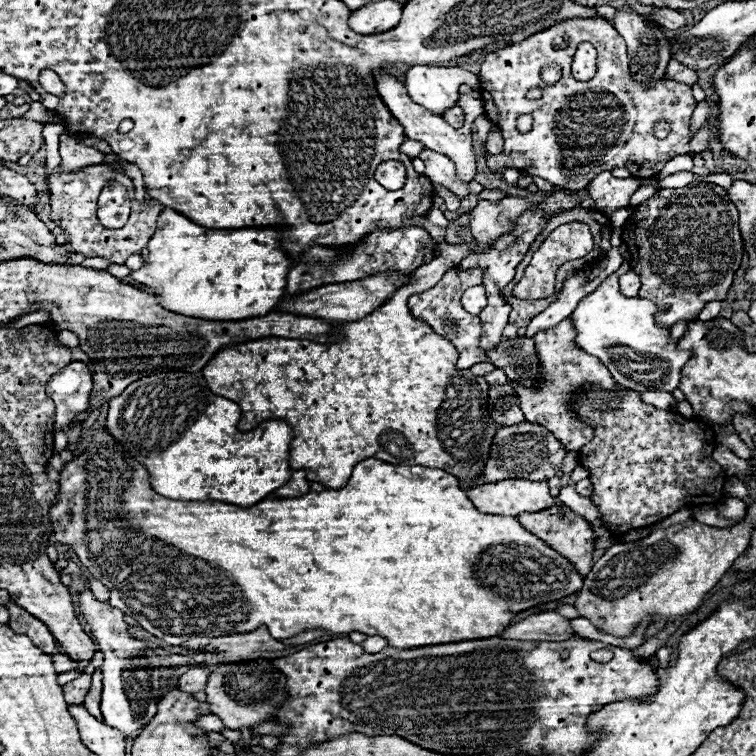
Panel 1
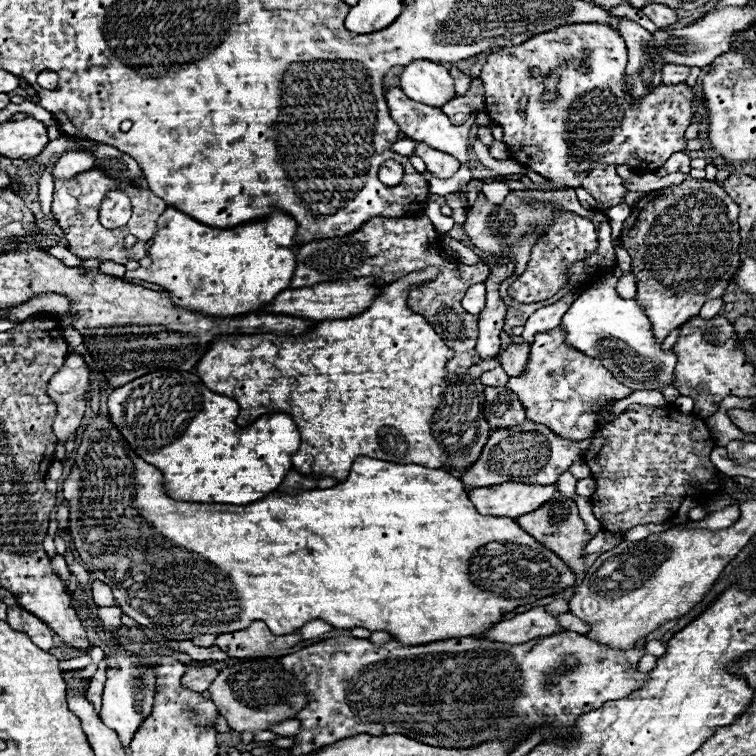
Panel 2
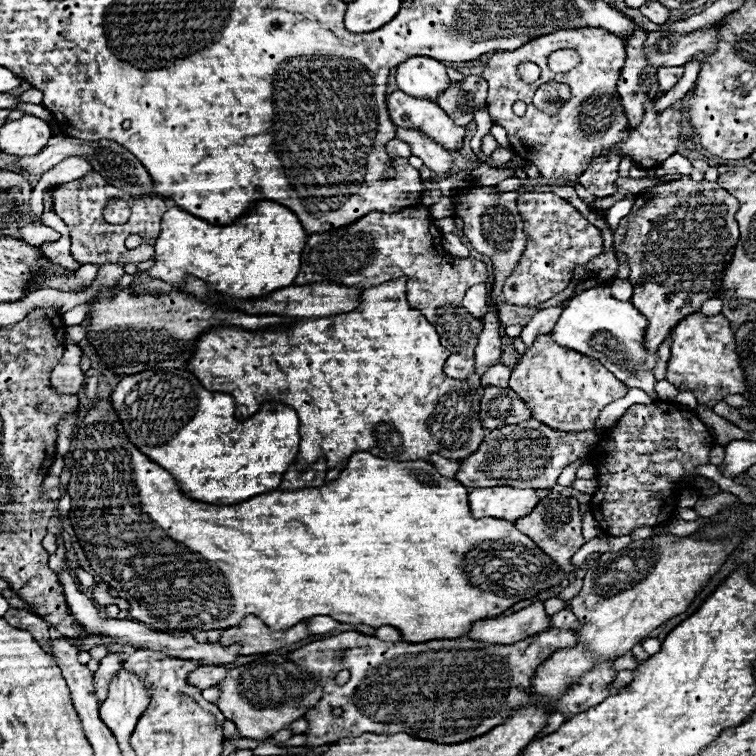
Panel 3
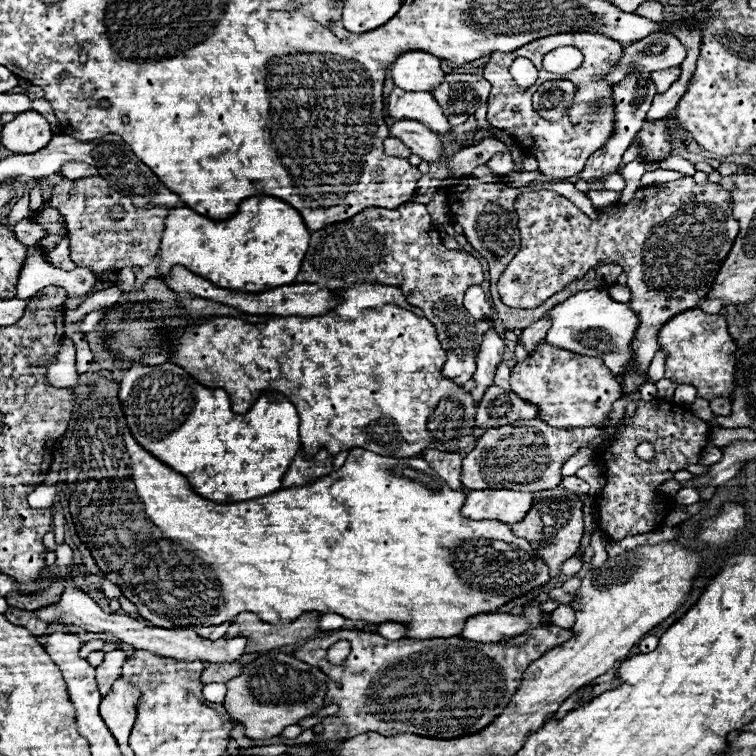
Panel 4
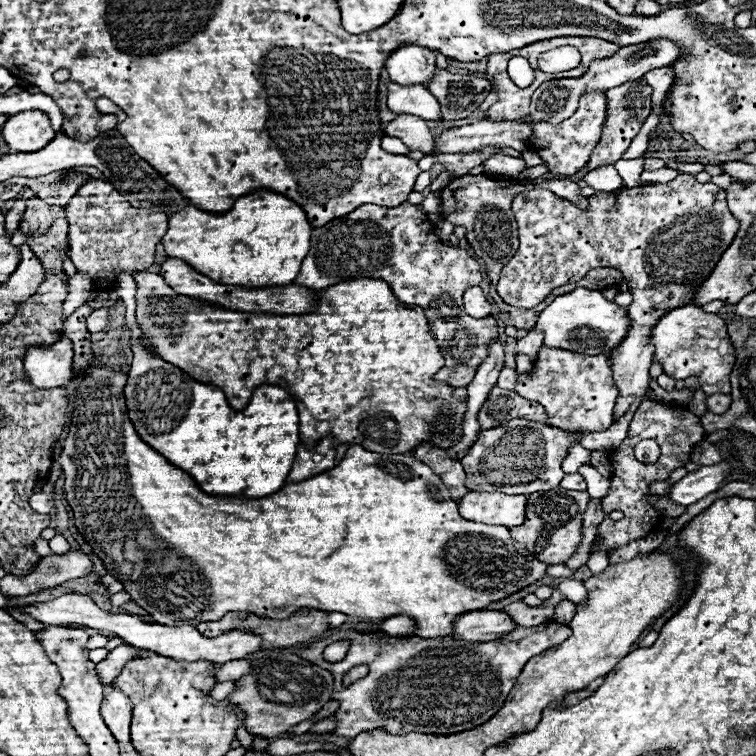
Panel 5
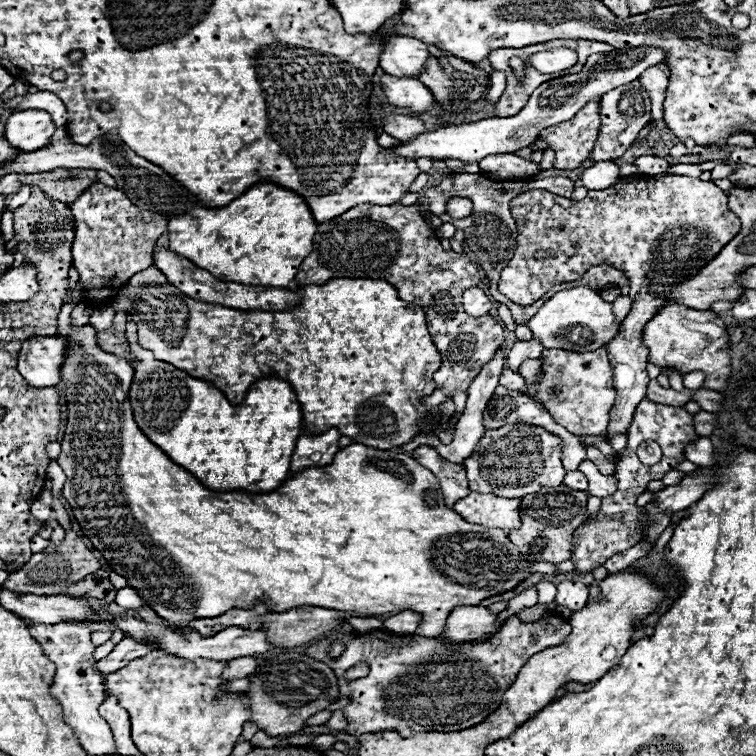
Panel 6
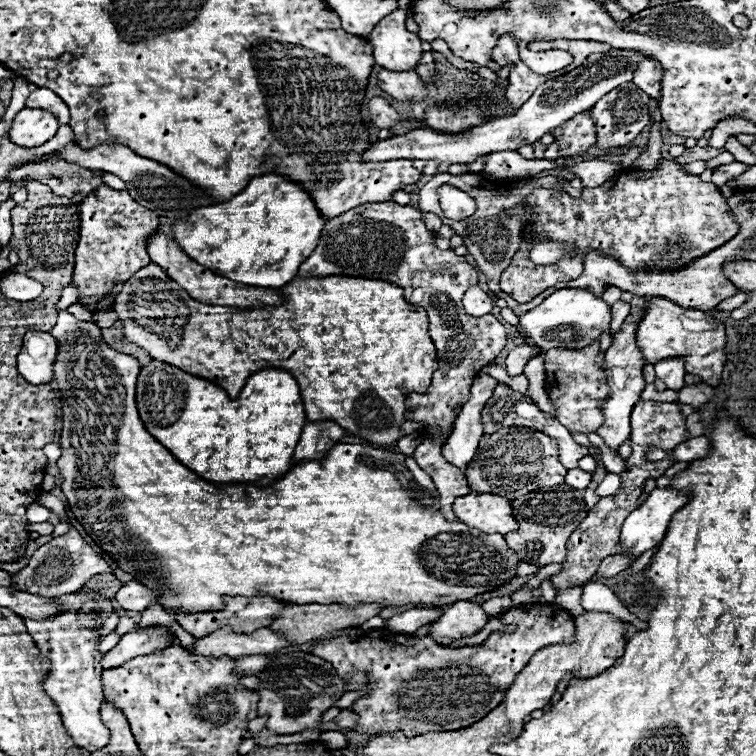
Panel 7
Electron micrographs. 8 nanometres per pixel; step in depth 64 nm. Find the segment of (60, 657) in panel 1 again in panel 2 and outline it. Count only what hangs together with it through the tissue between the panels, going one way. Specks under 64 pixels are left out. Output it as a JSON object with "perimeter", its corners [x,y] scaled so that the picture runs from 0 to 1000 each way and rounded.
{"perimeter":[[[110,865],[101,870],[79,874],[78,884],[82,889],[85,889],[85,886],[110,885],[119,877],[120,877],[119,868],[116,865]]]}

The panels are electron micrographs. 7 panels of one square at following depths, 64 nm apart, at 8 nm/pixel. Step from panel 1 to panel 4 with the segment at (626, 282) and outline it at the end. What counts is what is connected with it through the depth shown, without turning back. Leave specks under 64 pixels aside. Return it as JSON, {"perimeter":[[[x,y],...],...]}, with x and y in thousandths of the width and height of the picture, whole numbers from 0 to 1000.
{"perimeter":[[[812,376],[812,378],[807,381],[807,392],[810,392],[815,399],[823,399],[823,402],[831,402],[831,399],[833,399],[833,384],[831,384],[831,378]]]}

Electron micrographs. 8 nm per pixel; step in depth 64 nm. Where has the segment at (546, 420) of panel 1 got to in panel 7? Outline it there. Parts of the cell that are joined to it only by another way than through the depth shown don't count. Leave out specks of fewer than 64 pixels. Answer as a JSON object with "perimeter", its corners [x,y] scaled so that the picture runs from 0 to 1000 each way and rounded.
{"perimeter":[[[783,452],[767,463],[749,463],[749,460],[730,460],[722,466],[722,521],[735,537],[735,553],[746,561],[754,571],[786,571],[799,556],[796,545],[791,545],[791,529],[799,529],[804,521],[802,513],[802,495],[796,492],[799,471],[794,468],[791,452]]]}

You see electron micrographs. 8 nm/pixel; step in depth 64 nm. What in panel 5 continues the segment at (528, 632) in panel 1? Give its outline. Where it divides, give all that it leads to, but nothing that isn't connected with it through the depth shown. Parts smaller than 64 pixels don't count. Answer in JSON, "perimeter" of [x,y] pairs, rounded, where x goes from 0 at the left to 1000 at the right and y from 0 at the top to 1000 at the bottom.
{"perimeter":[[[627,807],[603,815],[598,841],[603,847],[619,847],[619,849],[648,849],[659,841],[672,839],[675,831],[680,828],[683,828],[680,820],[667,810]]]}

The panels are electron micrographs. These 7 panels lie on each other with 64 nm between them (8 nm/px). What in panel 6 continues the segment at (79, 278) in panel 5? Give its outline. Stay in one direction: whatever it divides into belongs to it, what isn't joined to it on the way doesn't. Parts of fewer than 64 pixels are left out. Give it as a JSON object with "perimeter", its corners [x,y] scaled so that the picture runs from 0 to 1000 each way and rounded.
{"perimeter":[[[103,389],[98,399],[82,405],[82,413],[77,415],[77,444],[90,450],[85,481],[79,484],[79,508],[74,511],[90,534],[90,556],[87,556],[87,571],[82,582],[82,601],[77,606],[79,619],[87,624],[87,640],[82,646],[85,659],[95,669],[95,677],[101,683],[101,690],[108,696],[111,706],[119,712],[127,728],[135,730],[135,735],[143,741],[151,757],[169,765],[169,772],[177,775],[190,796],[201,802],[209,815],[238,825],[243,820],[254,820],[257,815],[291,815],[294,810],[336,799],[336,794],[352,794],[362,810],[373,810],[378,804],[394,804],[394,799],[421,799],[426,804],[447,804],[452,810],[468,810],[474,815],[492,815],[492,812],[508,812],[508,810],[524,810],[524,807],[550,807],[558,810],[558,825],[553,828],[553,841],[569,841],[577,844],[585,839],[585,831],[590,825],[590,815],[598,810],[606,799],[632,799],[640,791],[648,791],[653,786],[664,786],[669,780],[677,780],[685,775],[693,765],[701,762],[698,749],[701,743],[675,720],[672,706],[664,701],[648,701],[638,698],[632,693],[616,693],[601,675],[593,675],[587,669],[579,635],[577,630],[558,619],[545,603],[521,598],[521,595],[495,595],[481,587],[463,587],[458,593],[450,593],[442,603],[442,608],[429,619],[402,619],[399,624],[392,624],[381,635],[376,635],[365,648],[349,651],[349,653],[323,653],[323,651],[288,651],[267,643],[267,638],[241,616],[230,614],[209,590],[198,587],[193,582],[190,571],[183,566],[175,537],[172,537],[172,508],[177,500],[177,479],[159,474],[153,468],[138,466],[127,452],[127,437],[114,431],[98,431],[93,413],[95,405],[108,399],[108,392]]]}

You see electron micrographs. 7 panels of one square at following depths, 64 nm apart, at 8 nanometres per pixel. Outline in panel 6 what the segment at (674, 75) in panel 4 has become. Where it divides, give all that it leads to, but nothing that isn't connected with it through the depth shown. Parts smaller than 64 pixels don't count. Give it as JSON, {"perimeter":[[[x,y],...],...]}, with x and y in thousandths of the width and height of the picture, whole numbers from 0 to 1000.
{"perimeter":[[[865,85],[849,95],[844,108],[854,116],[862,132],[862,159],[876,159],[876,132],[881,122],[886,93],[881,85]]]}

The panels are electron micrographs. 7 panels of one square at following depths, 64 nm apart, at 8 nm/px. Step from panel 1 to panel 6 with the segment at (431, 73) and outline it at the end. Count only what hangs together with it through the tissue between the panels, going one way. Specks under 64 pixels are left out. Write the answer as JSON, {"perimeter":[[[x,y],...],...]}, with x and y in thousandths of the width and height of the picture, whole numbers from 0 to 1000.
{"perimeter":[[[516,42],[508,50],[503,87],[519,101],[553,101],[553,95],[558,95],[563,74],[569,74],[569,69],[563,66],[561,56]]]}

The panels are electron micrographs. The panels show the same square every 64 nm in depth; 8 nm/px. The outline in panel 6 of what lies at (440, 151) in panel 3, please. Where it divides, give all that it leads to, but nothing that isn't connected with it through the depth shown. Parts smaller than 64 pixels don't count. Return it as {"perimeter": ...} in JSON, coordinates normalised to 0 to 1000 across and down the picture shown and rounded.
{"perimeter":[[[505,151],[505,169],[511,177],[521,180],[524,185],[545,185],[553,180],[553,175],[561,175],[561,161],[550,153],[534,153],[534,151]]]}

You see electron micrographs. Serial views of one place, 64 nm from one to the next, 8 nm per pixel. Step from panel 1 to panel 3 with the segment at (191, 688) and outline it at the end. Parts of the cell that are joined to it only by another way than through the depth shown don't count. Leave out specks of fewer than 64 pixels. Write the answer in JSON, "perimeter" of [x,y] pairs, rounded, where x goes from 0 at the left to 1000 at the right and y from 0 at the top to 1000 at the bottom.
{"perimeter":[[[265,881],[251,892],[251,905],[259,905],[265,913],[288,905],[304,889],[302,881]]]}

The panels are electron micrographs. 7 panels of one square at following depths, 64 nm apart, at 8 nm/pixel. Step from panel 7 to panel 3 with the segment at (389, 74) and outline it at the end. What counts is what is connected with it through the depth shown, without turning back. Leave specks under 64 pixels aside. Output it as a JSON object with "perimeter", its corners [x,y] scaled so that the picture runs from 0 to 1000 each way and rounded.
{"perimeter":[[[524,119],[513,130],[513,148],[524,167],[556,169],[563,180],[574,183],[590,198],[611,196],[616,172],[603,167],[585,143],[566,130],[548,130]]]}

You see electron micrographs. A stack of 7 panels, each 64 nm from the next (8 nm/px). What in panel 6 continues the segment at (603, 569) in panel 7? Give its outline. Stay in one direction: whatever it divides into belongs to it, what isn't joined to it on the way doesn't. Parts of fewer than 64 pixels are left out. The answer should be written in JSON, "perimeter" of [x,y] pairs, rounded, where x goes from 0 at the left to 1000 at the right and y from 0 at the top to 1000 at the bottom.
{"perimeter":[[[860,717],[860,720],[841,720],[841,722],[831,725],[831,728],[827,728],[825,730],[812,733],[812,735],[807,737],[799,745],[799,750],[804,758],[828,753],[832,749],[836,749],[841,741],[847,741],[862,722],[865,722],[862,717]]]}

